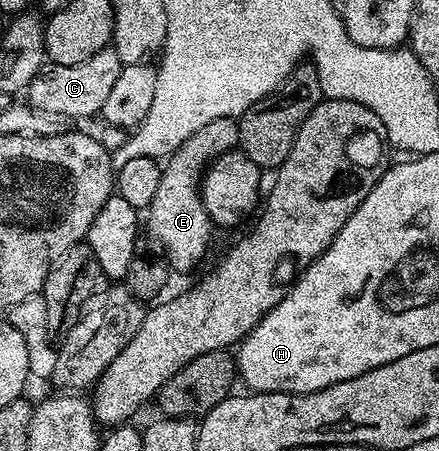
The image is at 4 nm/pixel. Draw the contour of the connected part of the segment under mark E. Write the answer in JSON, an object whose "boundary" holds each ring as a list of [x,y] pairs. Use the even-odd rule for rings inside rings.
{"boundary":[[[218,117],[218,121],[202,125],[198,133],[186,137],[180,148],[173,155],[167,156],[160,172],[158,190],[154,192],[154,201],[150,201],[146,208],[146,215],[148,231],[160,242],[165,255],[163,258],[173,272],[188,271],[191,267],[198,266],[200,258],[207,253],[214,224],[206,213],[206,205],[200,196],[200,185],[209,162],[217,155],[224,155],[233,150],[239,142],[239,122],[236,119]]]}

